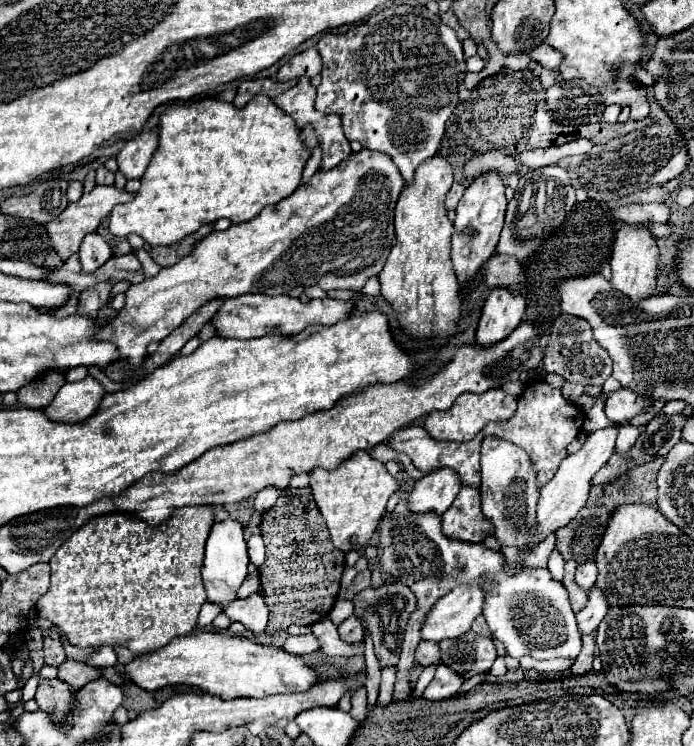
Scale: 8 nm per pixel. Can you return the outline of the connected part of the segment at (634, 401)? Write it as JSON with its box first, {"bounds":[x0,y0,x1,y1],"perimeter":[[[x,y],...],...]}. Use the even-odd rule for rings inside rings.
{"bounds":[605,388,653,424],"perimeter":[[[621,388],[607,398],[605,414],[609,420],[613,420],[617,424],[625,424],[625,422],[633,420],[635,416],[643,414],[649,406],[653,406],[651,398],[639,396],[629,388]]]}

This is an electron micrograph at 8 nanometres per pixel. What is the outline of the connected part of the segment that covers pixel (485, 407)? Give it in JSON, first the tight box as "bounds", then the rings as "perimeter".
{"bounds":[425,388,517,442],"perimeter":[[[489,388],[483,394],[461,394],[455,404],[447,412],[431,412],[425,420],[425,430],[435,440],[451,440],[451,442],[469,442],[475,438],[489,422],[495,420],[507,420],[517,410],[517,398],[511,394],[505,394],[501,388]]]}

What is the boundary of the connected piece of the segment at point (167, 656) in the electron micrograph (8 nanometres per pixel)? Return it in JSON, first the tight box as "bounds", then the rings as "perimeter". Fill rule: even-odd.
{"bounds":[125,632,317,698],"perimeter":[[[197,632],[197,634],[189,634],[189,636],[179,636],[173,638],[167,646],[163,646],[161,650],[155,650],[151,654],[143,654],[133,658],[127,666],[125,666],[127,676],[131,678],[133,684],[137,684],[139,688],[147,690],[147,692],[155,692],[163,686],[173,686],[173,684],[187,684],[187,686],[197,686],[209,694],[219,694],[221,698],[265,698],[271,694],[295,694],[295,692],[305,692],[309,690],[315,680],[317,680],[317,672],[313,668],[309,668],[301,656],[289,654],[283,648],[275,648],[275,646],[263,646],[257,644],[249,638],[239,638],[239,636],[231,636],[231,634],[223,634],[223,632]]]}

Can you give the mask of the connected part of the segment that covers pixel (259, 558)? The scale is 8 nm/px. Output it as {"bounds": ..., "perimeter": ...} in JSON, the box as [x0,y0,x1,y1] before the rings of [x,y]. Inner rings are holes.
{"bounds":[247,534,265,568],"perimeter":[[[259,534],[251,536],[249,542],[247,542],[247,548],[249,548],[251,564],[255,564],[255,568],[259,568],[265,562],[265,544],[263,544],[263,538]]]}

